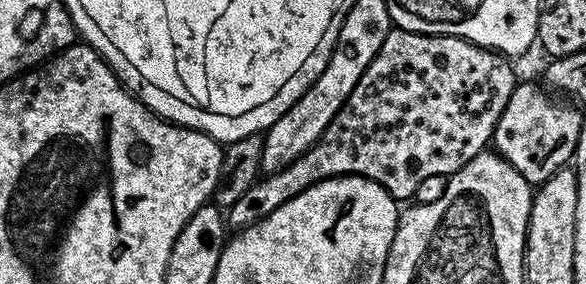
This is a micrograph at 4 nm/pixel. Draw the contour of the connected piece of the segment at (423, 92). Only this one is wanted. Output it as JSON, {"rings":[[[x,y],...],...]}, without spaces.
{"rings":[[[392,29],[389,37],[385,37],[385,45],[381,45],[377,57],[373,57],[369,69],[365,69],[365,73],[361,73],[361,81],[357,85],[353,85],[353,93],[349,93],[349,97],[345,101],[345,105],[341,105],[337,117],[333,117],[333,121],[329,121],[329,129],[325,129],[325,133],[321,138],[304,155],[297,157],[297,161],[293,161],[291,166],[274,171],[271,175],[256,178],[254,185],[249,189],[245,189],[245,193],[241,193],[241,197],[237,197],[234,205],[226,208],[225,222],[228,228],[251,227],[257,221],[269,217],[269,213],[273,213],[273,209],[277,209],[285,201],[297,197],[297,193],[301,193],[326,179],[336,179],[339,175],[364,175],[366,179],[371,179],[377,185],[384,187],[396,201],[410,200],[414,196],[417,185],[421,185],[421,181],[425,181],[425,177],[437,177],[438,175],[450,177],[454,175],[469,161],[473,161],[473,157],[477,157],[492,142],[497,121],[501,117],[505,105],[509,105],[509,97],[517,86],[515,71],[507,63],[510,63],[508,56],[501,55],[498,51],[490,51],[487,47],[479,47],[476,43],[470,43],[469,40],[461,37],[418,35],[416,31]]]}

